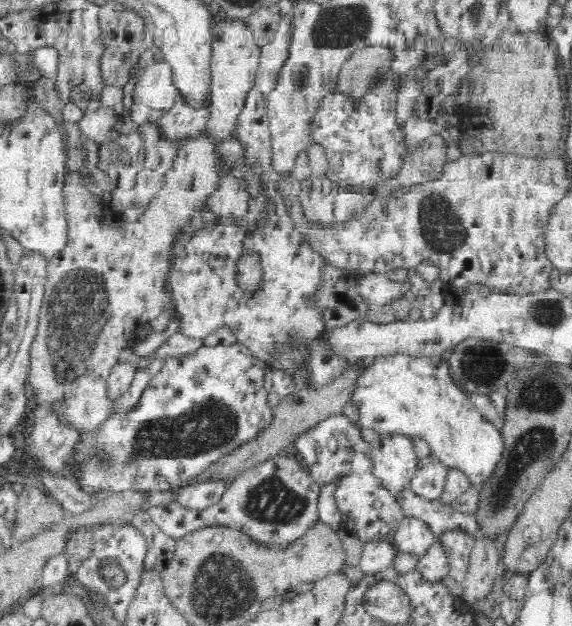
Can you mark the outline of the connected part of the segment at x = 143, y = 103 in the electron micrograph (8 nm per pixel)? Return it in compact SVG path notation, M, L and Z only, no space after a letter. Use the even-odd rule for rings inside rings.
M162 60L146 65L137 79L130 117L138 125L159 121L181 95L173 83L172 67Z

